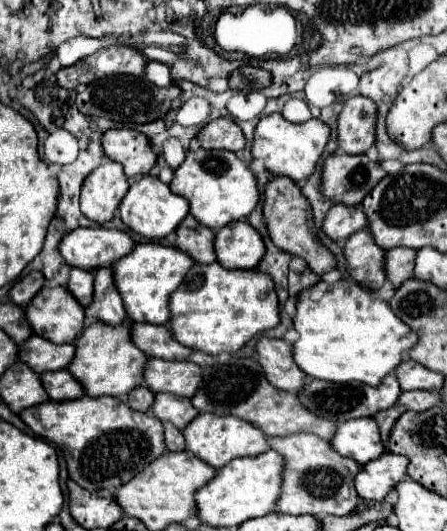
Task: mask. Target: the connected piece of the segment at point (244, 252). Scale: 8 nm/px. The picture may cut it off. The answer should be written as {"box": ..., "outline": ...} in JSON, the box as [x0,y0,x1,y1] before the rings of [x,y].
{"box":[215,221,265,269],"outline":[[[233,221],[233,225],[225,225],[225,229],[217,233],[215,251],[217,251],[217,261],[221,265],[237,269],[255,269],[265,255],[265,243],[253,225],[249,225],[247,221]]]}

